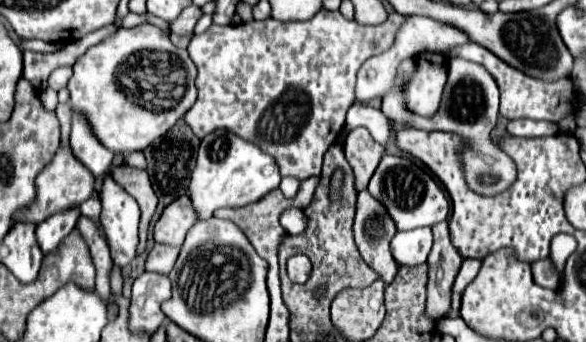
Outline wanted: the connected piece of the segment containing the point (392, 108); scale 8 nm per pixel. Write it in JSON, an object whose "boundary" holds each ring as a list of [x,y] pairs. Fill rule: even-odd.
{"boundary":[[[415,57],[405,59],[399,67],[397,79],[395,79],[395,87],[393,91],[383,99],[381,111],[383,115],[389,119],[389,123],[397,123],[397,125],[409,125],[413,129],[423,129],[423,131],[447,131],[447,133],[455,133],[465,141],[465,151],[461,151],[461,165],[463,165],[463,177],[467,179],[468,187],[479,195],[499,195],[501,191],[505,191],[507,187],[511,187],[511,183],[515,183],[517,179],[517,169],[514,162],[508,156],[500,156],[500,152],[490,152],[491,131],[497,123],[497,115],[499,115],[499,89],[495,79],[491,77],[491,73],[473,61],[467,59],[451,59],[449,65],[449,81],[445,85],[443,91],[443,103],[437,111],[435,117],[419,117],[413,115],[407,107],[405,101],[401,99],[401,85],[407,83],[409,74],[415,72]],[[479,173],[493,173],[499,177],[499,183],[491,185],[491,187],[481,187],[477,183],[477,175]]]}

